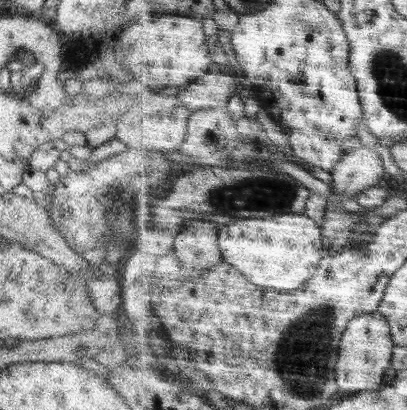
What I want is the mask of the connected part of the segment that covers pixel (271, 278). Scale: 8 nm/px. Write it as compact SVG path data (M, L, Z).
M303 213L240 219L219 230L225 261L244 273L248 281L279 292L302 289L315 277L327 255L322 237L323 228Z

